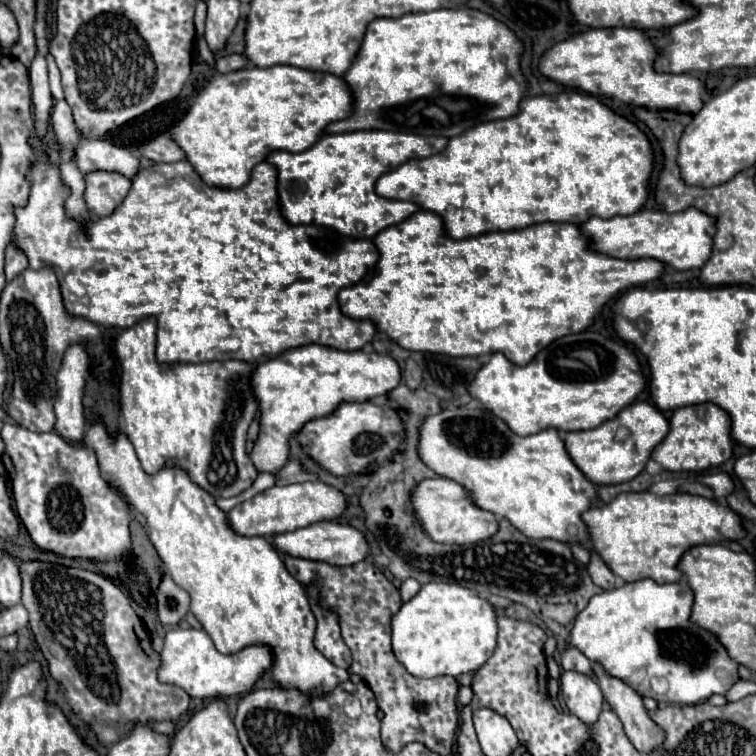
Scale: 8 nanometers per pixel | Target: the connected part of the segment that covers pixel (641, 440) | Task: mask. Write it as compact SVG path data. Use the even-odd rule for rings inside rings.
M634 402L624 410L620 410L616 418L600 424L598 428L582 432L566 432L564 446L572 462L592 484L596 486L622 484L632 480L644 470L652 450L662 442L662 436L666 436L666 432L668 432L668 420L656 406L652 406L650 402ZM618 426L630 428L632 436L624 442L616 442L614 432L618 430Z

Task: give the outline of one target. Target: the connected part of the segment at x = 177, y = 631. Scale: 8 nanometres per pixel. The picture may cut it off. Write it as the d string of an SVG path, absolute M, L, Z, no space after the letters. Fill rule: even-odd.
M172 628L164 636L158 680L180 686L192 698L226 698L252 690L256 680L260 680L270 666L272 652L268 646L248 646L234 656L224 656L214 648L214 642L204 630Z

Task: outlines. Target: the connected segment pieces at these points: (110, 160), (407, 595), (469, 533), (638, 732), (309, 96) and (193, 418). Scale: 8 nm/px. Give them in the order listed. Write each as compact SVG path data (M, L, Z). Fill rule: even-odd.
M78 140L74 148L74 160L84 174L94 170L110 170L120 172L126 178L134 178L140 170L140 160L128 148L114 146L106 140Z
M408 578L408 580L404 580L402 582L402 586L400 586L400 594L402 594L402 600L406 602L406 600L410 600L416 592L420 590L420 584L414 580L414 578Z
M426 478L426 480L422 480L422 482L418 482L414 486L414 490L410 492L410 502L412 502L412 508L414 508L414 518L418 520L422 530L434 542L440 542L440 544L474 544L474 542L490 538L490 536L494 536L498 532L496 516L492 512L486 512L486 510L478 508L468 498L468 492L460 484L456 484L454 480L448 480L448 478Z
M594 664L594 674L606 702L622 720L624 732L634 744L634 748L644 754L654 752L654 748L658 748L666 738L666 732L662 732L662 728L654 724L654 720L642 704L642 696L622 680L608 676L600 664Z
M246 66L230 74L214 72L210 84L194 96L186 114L170 128L170 136L184 150L186 160L192 164L204 184L234 190L242 188L250 180L252 168L264 162L272 150L304 152L324 134L324 128L330 122L344 120L350 114L352 96L344 80L338 76L310 72L296 66Z
M146 318L142 322L134 324L132 328L124 330L118 336L118 340L116 340L116 358L118 358L118 364L120 364L120 406L122 406L122 418L124 418L122 432L132 442L132 446L136 450L136 456L142 462L142 468L144 468L146 474L156 474L162 466L170 466L172 464L172 466L178 466L184 472L188 472L190 480L194 480L200 488L204 488L212 496L218 496L218 498L238 496L240 492L244 492L246 488L250 488L252 482L258 476L258 472L256 472L250 456L246 454L246 432L248 432L248 426L250 426L250 422L252 422L252 418L254 418L254 414L258 410L256 398L254 398L252 388L250 388L250 378L248 378L252 374L252 364L240 362L240 360L204 362L204 364L158 364L156 358L154 358L154 330L156 330L156 320L154 318Z

